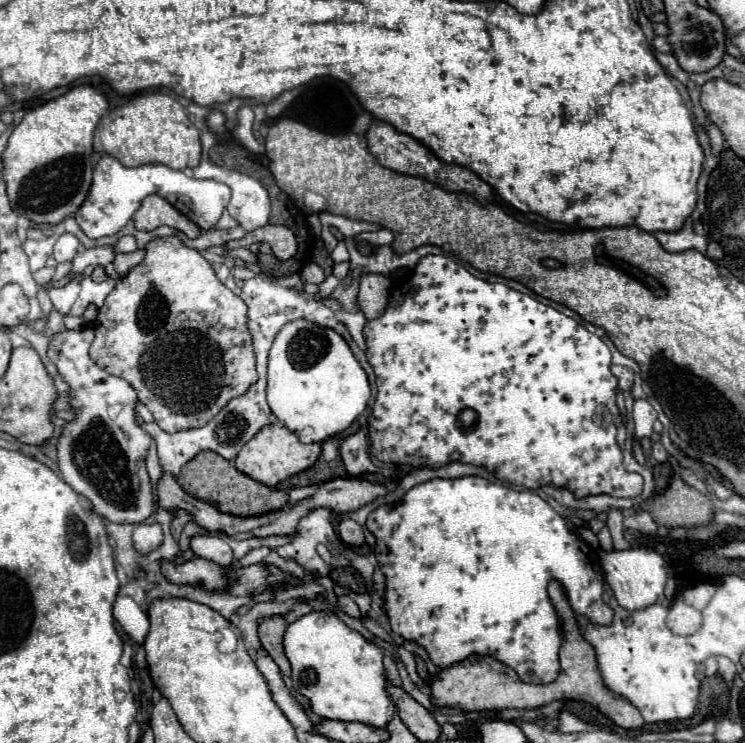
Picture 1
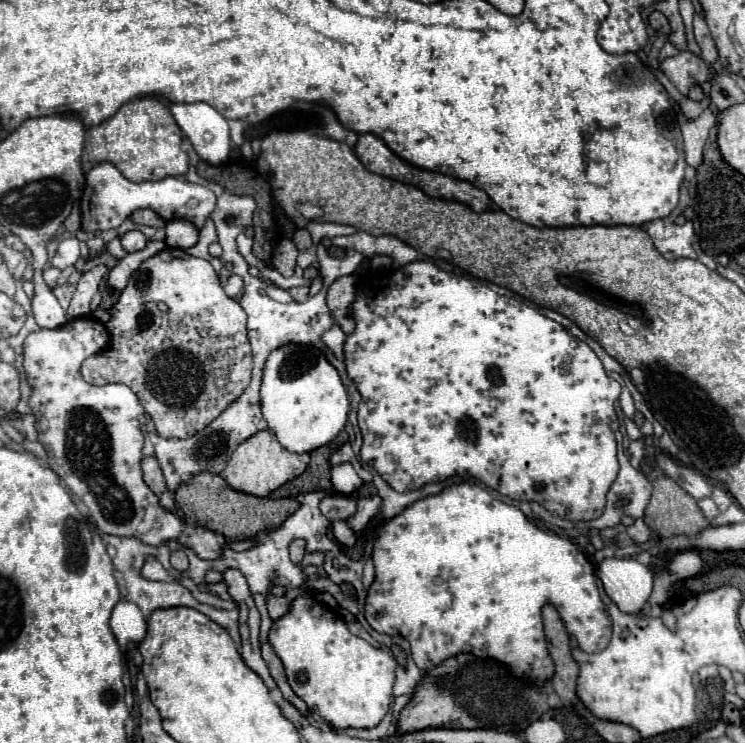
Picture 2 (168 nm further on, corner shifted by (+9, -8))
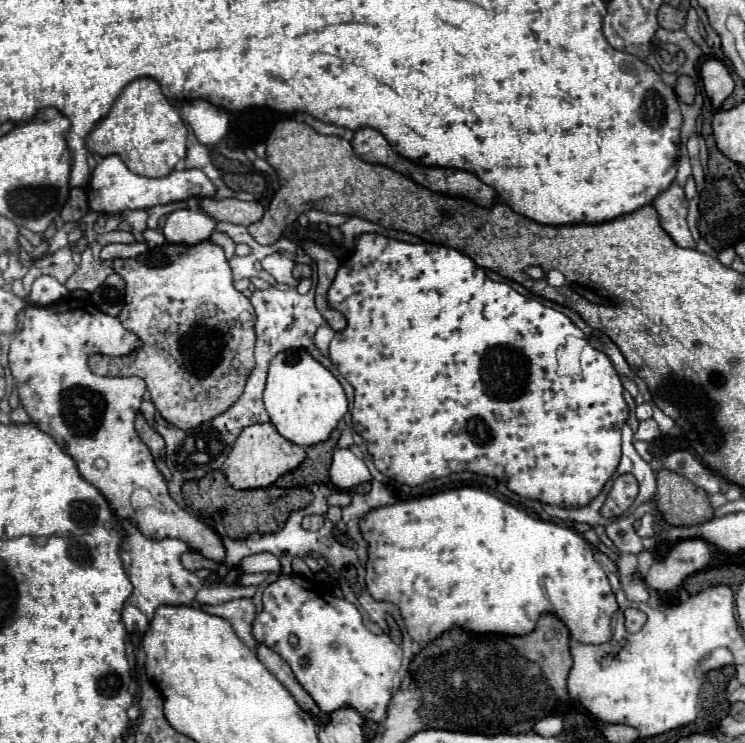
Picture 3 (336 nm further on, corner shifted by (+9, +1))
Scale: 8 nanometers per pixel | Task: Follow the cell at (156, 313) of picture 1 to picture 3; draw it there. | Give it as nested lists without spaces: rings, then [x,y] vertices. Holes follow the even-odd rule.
[[[202,241],[202,243],[196,243],[196,245],[176,245],[176,243],[164,243],[162,247],[154,247],[154,249],[148,249],[148,253],[140,255],[140,257],[134,257],[134,259],[114,259],[114,271],[118,275],[122,275],[124,283],[126,283],[126,297],[124,297],[124,309],[120,311],[118,319],[122,323],[124,329],[132,331],[140,341],[142,345],[138,349],[134,349],[130,355],[126,357],[108,357],[108,355],[90,355],[88,359],[88,367],[92,373],[100,375],[100,377],[110,377],[110,375],[136,375],[140,379],[146,381],[146,387],[150,391],[150,397],[152,397],[152,403],[154,407],[160,411],[160,415],[170,423],[170,425],[176,425],[178,429],[182,431],[188,431],[188,429],[194,429],[198,427],[200,423],[206,423],[210,419],[214,419],[216,415],[224,413],[230,405],[234,405],[238,401],[238,397],[242,395],[244,391],[244,385],[246,385],[246,379],[250,375],[250,371],[254,369],[254,309],[250,305],[250,299],[244,297],[240,291],[234,289],[232,285],[232,271],[228,267],[228,261],[222,253],[222,249],[218,245],[214,245],[212,241]]]

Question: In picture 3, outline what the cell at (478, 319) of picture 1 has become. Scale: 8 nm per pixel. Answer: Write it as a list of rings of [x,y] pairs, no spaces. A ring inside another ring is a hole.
[[[370,233],[360,235],[356,253],[346,265],[338,269],[338,275],[328,291],[328,301],[330,307],[338,309],[348,319],[348,327],[336,333],[330,343],[330,359],[346,377],[346,381],[352,383],[352,387],[356,389],[352,425],[366,439],[368,453],[372,455],[374,465],[382,475],[392,477],[396,483],[416,487],[456,471],[472,471],[498,479],[520,497],[538,499],[542,503],[566,509],[580,509],[586,507],[604,489],[604,483],[616,471],[621,458],[621,428],[628,419],[628,405],[622,397],[622,381],[614,371],[610,359],[602,351],[585,346],[580,355],[579,372],[572,376],[556,373],[556,349],[568,335],[566,323],[570,325],[572,321],[564,313],[544,307],[532,297],[520,295],[510,285],[488,279],[482,267],[478,267],[472,259],[458,253],[456,249],[432,243],[412,245]]]

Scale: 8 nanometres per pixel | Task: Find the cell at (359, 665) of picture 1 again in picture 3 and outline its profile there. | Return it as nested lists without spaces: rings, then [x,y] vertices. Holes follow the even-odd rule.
[[[282,575],[278,581],[268,585],[264,589],[262,603],[264,611],[256,617],[252,629],[256,641],[268,645],[290,665],[294,677],[310,693],[320,711],[334,713],[342,707],[352,707],[362,717],[376,723],[380,723],[386,717],[386,709],[392,699],[392,679],[402,665],[402,649],[388,635],[370,633],[364,627],[362,615],[354,605],[332,595],[330,601],[320,597],[320,593],[316,593],[314,587],[308,587],[306,579],[298,575]]]

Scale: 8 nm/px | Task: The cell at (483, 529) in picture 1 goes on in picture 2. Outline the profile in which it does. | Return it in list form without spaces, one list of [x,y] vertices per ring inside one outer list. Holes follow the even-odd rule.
[[[454,484],[446,490],[442,490],[436,496],[426,496],[424,500],[414,502],[412,506],[408,506],[402,514],[394,516],[390,522],[386,522],[376,540],[374,540],[374,552],[372,552],[372,560],[376,566],[376,578],[368,590],[368,598],[366,598],[366,620],[368,624],[382,634],[402,634],[410,646],[412,646],[412,658],[416,662],[416,666],[426,672],[434,666],[438,666],[442,660],[456,656],[460,652],[470,652],[478,658],[496,658],[504,664],[508,664],[512,668],[514,674],[518,676],[528,676],[534,682],[544,682],[551,678],[555,672],[555,667],[552,659],[549,656],[547,642],[542,634],[542,606],[552,602],[558,612],[560,618],[566,624],[567,632],[570,636],[576,638],[576,641],[584,652],[602,652],[602,648],[608,646],[610,636],[612,636],[612,622],[606,616],[606,608],[604,602],[600,600],[600,592],[596,586],[596,570],[592,566],[592,562],[584,556],[584,552],[580,552],[576,548],[576,544],[572,544],[566,538],[560,538],[552,532],[546,532],[542,528],[538,528],[534,522],[530,522],[518,508],[504,504],[496,498],[492,498],[486,489],[477,484]]]

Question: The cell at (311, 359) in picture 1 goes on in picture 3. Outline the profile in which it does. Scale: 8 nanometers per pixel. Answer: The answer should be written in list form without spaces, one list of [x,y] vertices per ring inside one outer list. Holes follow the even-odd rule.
[[[286,349],[270,361],[264,405],[278,433],[300,447],[326,441],[348,411],[346,393],[338,379],[306,349]]]

